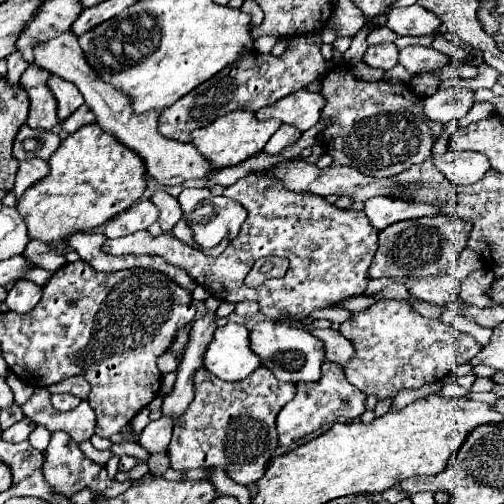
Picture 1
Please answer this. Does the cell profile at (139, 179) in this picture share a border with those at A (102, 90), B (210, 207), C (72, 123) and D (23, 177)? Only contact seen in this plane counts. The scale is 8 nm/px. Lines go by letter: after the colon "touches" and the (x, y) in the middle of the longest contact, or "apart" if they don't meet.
A: touches (125, 146)
B: apart
C: touches (81, 126)
D: touches (37, 181)

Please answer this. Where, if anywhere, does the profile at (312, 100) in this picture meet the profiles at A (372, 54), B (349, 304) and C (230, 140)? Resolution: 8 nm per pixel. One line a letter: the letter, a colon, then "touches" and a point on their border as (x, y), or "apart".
A: apart
B: apart
C: touches (267, 119)

